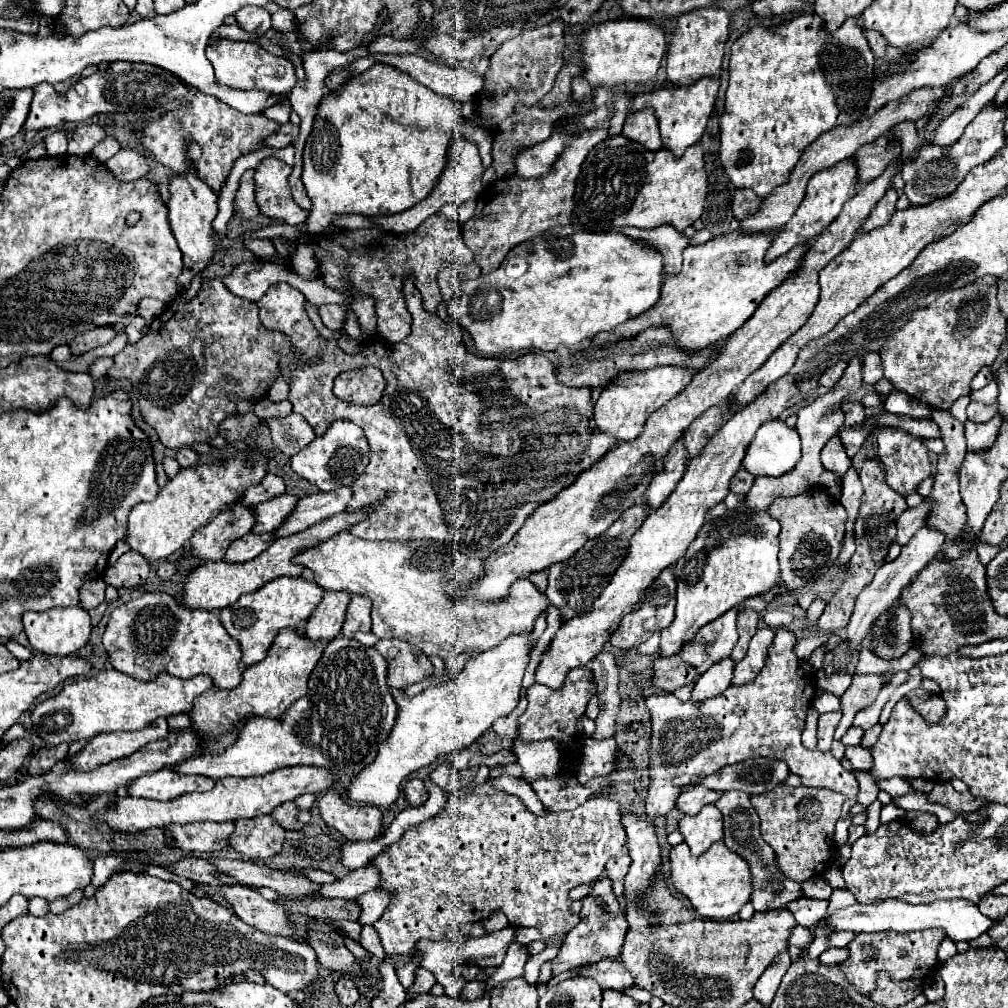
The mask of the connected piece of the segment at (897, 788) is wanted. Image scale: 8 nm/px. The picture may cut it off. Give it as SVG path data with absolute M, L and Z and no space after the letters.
M901 777L887 778L887 780L881 780L879 782L879 788L891 796L901 796L901 794L907 794L911 792L911 784L907 780L903 780Z

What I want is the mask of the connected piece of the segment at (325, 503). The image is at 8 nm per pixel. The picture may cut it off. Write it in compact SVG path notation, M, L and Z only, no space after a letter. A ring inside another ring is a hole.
M339 488L335 492L319 492L305 496L297 502L295 510L287 516L287 520L275 530L275 538L291 536L295 532L301 532L317 522L323 522L339 512L345 510L345 506L351 500L351 488Z

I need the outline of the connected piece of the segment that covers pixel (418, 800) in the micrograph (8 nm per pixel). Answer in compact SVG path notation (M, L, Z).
M417 778L407 780L407 784L403 786L403 794L405 794L405 800L407 800L407 804L411 808L423 806L427 802L427 798L429 798L429 792L427 792L423 780L417 780Z

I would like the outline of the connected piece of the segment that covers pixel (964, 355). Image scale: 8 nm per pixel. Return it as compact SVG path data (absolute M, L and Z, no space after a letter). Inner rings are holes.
M983 276L959 290L941 294L929 306L917 310L913 318L883 344L883 348L879 350L883 364L883 378L889 380L895 390L905 392L911 398L929 404L931 408L949 410L959 396L971 392L969 384L977 376L977 372L985 366L991 366L997 360L1005 336L1007 336L1007 318L999 312L997 278Z

